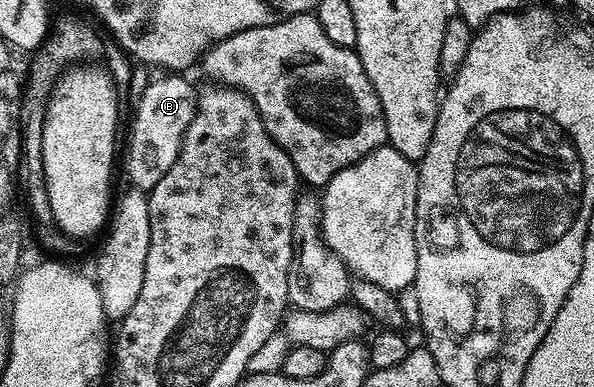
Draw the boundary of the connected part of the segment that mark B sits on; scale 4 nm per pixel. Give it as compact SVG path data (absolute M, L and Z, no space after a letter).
M167 73L164 74L164 79L155 79L151 84L148 85L147 88L143 91L143 96L140 99L137 99L137 102L133 107L133 118L129 124L129 130L131 130L131 140L127 143L127 179L132 183L134 190L139 193L149 193L152 189L157 185L157 181L161 181L161 177L165 177L165 173L169 173L169 169L173 165L173 161L177 161L177 153L181 149L181 145L183 144L183 138L185 137L185 133L189 129L189 121L193 121L193 117L195 116L195 100L197 98L196 88L191 88L191 83L179 73Z

